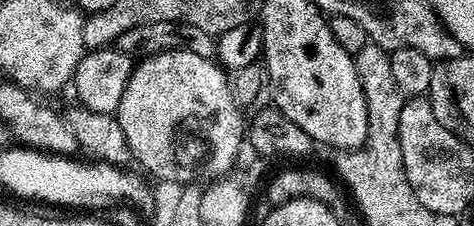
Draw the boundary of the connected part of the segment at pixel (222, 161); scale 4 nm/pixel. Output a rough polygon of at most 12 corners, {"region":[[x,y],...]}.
{"region":[[213,59],[135,63],[116,115],[155,181],[235,170],[248,120]]}

